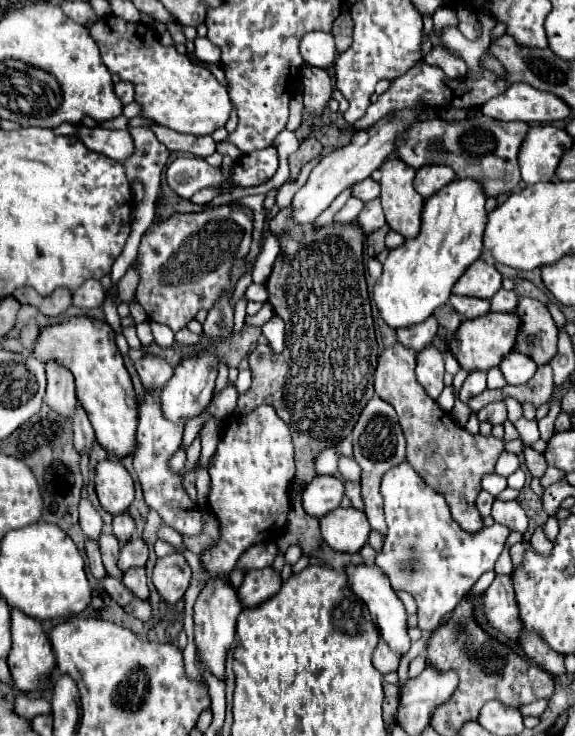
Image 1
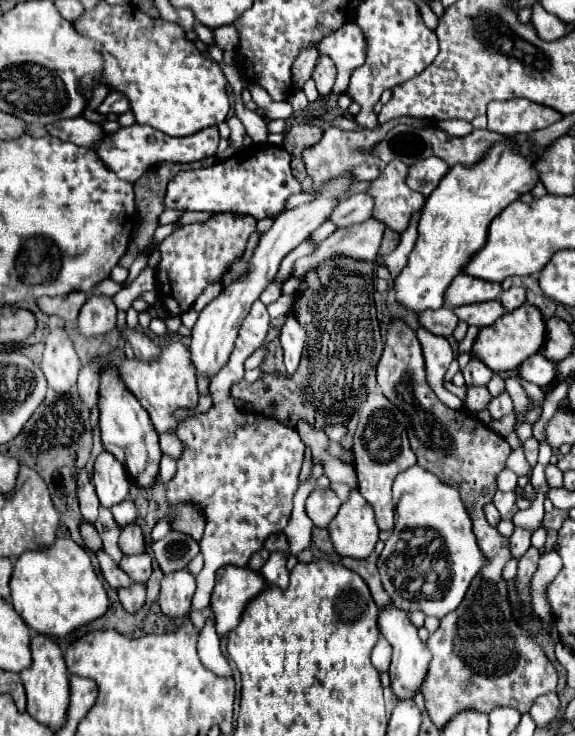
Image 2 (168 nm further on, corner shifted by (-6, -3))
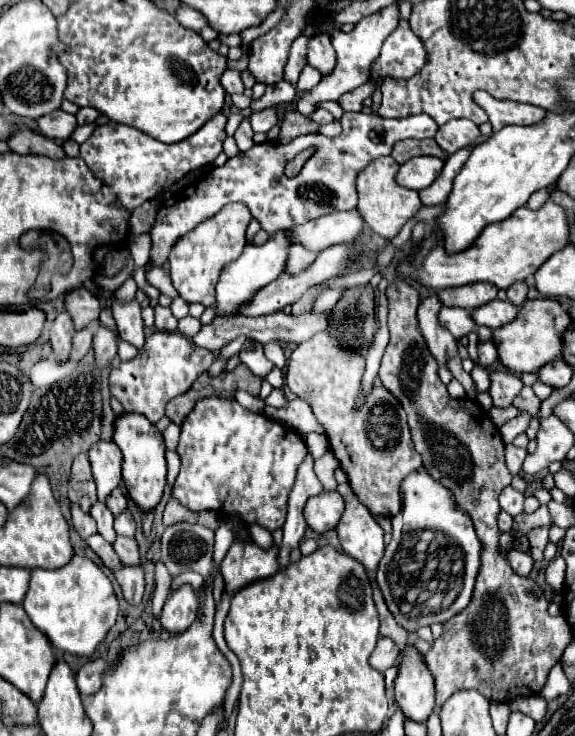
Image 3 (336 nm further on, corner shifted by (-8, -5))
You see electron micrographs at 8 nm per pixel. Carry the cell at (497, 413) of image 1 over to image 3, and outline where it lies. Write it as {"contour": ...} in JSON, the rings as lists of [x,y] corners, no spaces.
{"contour":[[[491,373],[489,395],[493,397],[493,405],[499,409],[509,407],[513,399],[519,395],[521,387],[523,387],[521,379],[511,373]]]}

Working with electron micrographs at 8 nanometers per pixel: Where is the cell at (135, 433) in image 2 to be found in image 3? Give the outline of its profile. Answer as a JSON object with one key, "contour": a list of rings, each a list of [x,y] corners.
{"contour":[[[121,413],[113,421],[115,433],[113,441],[123,453],[123,481],[127,485],[129,497],[143,509],[151,511],[163,495],[165,489],[165,475],[167,475],[167,465],[165,465],[165,443],[159,433],[159,429],[147,419],[141,417],[139,413]]]}

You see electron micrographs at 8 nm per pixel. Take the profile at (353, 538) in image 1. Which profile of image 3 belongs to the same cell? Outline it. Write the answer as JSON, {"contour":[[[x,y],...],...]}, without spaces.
{"contour":[[[339,485],[337,491],[345,499],[345,513],[335,527],[341,549],[365,565],[367,571],[375,571],[385,549],[383,529],[369,509],[357,501],[357,495],[349,489],[349,485]]]}

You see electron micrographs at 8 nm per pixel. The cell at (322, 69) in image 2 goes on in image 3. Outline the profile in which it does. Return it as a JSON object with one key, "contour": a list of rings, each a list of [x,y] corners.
{"contour":[[[315,35],[309,41],[307,61],[309,61],[309,65],[313,65],[323,75],[331,73],[333,65],[337,65],[337,59],[335,59],[335,49],[329,41],[329,35]]]}

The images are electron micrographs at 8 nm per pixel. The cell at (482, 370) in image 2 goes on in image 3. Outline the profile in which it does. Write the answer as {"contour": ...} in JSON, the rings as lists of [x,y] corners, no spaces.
{"contour":[[[491,339],[489,341],[481,341],[479,347],[477,347],[477,351],[479,351],[479,357],[477,357],[477,365],[479,367],[487,369],[489,365],[493,365],[497,361],[497,349],[493,347]]]}

